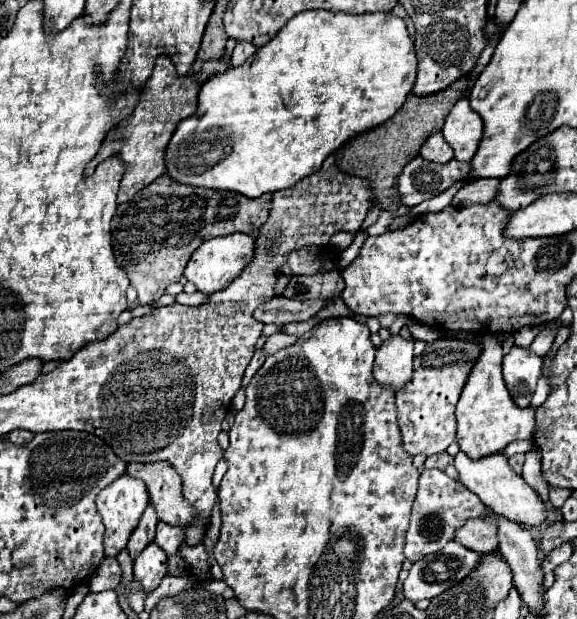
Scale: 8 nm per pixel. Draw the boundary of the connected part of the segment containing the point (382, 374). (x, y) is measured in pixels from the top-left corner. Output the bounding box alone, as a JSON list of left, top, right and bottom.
[373,335,413,391]

